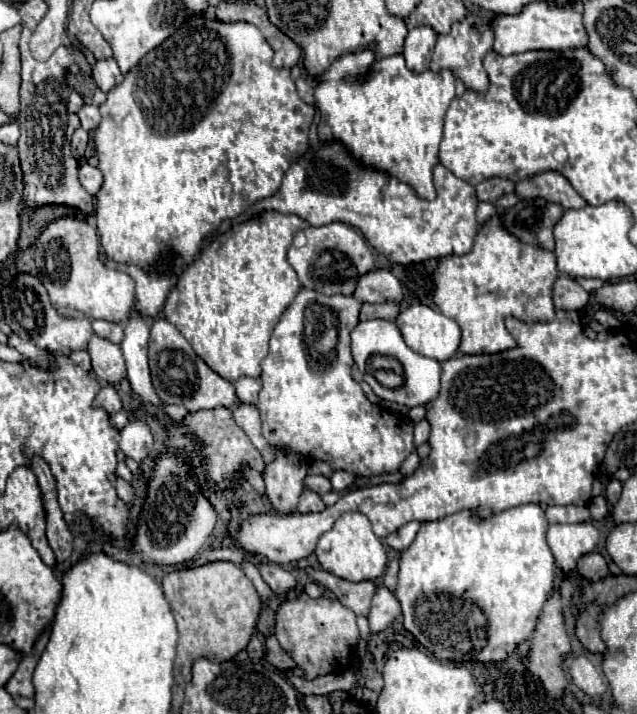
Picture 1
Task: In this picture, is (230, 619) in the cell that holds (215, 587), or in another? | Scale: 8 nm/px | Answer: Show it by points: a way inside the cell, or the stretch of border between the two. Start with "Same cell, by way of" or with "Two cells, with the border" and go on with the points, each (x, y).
Same cell, by way of (224, 615)

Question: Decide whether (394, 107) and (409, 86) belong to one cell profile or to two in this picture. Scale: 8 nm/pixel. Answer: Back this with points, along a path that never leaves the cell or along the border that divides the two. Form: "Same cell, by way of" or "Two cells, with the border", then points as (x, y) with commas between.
Same cell, by way of (403, 98)

